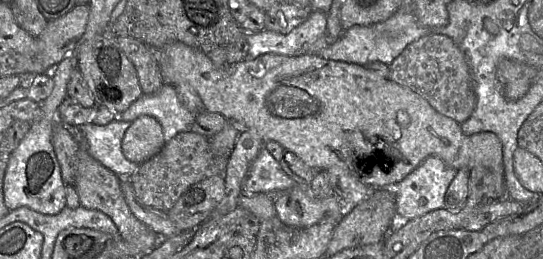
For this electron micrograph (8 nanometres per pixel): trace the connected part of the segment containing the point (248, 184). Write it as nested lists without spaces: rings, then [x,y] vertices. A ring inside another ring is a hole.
[[[262,148],[243,182],[243,195],[287,192],[296,187],[295,181],[282,169],[270,152]]]

